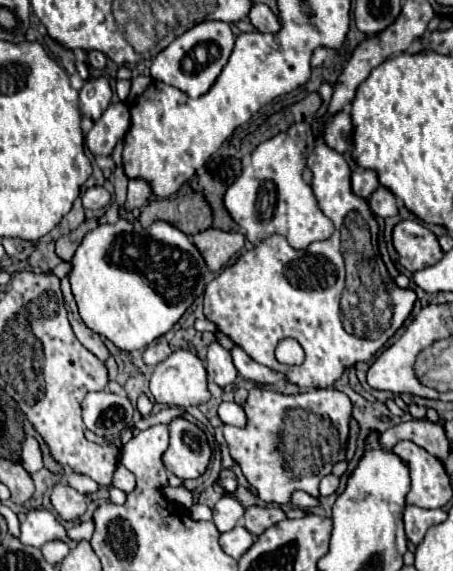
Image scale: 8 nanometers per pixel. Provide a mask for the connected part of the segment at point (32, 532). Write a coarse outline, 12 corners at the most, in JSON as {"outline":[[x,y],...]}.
{"outline":[[44,508],[30,510],[18,540],[40,548],[66,538],[64,526]]}

